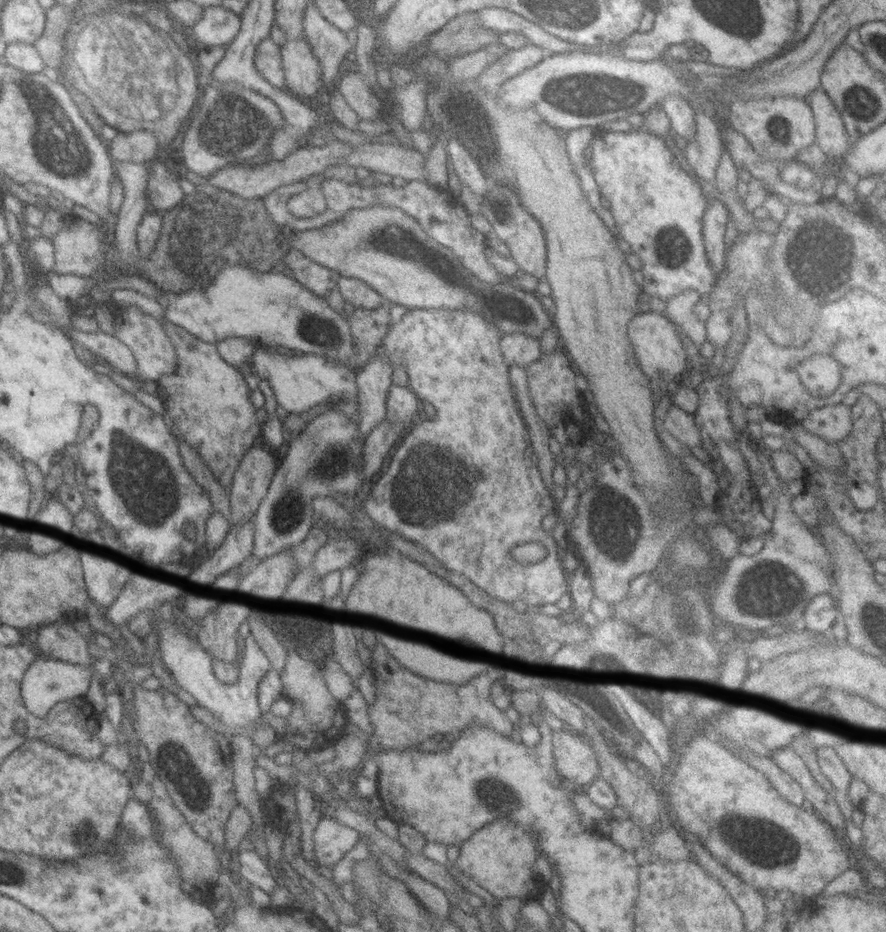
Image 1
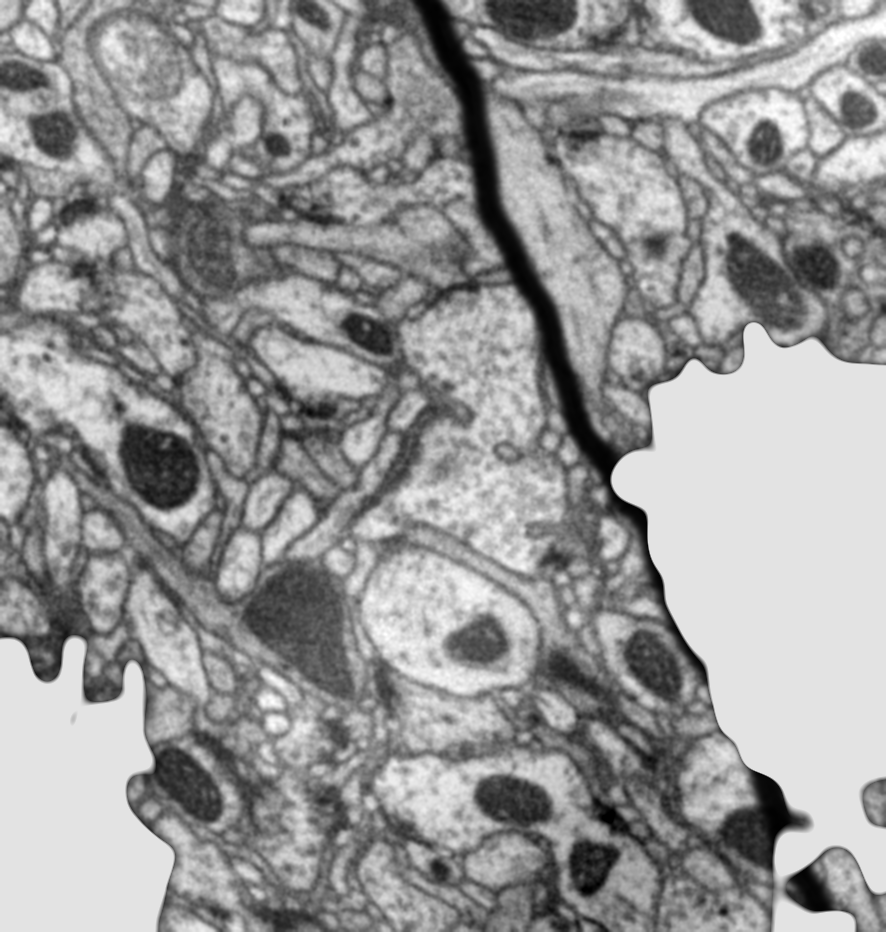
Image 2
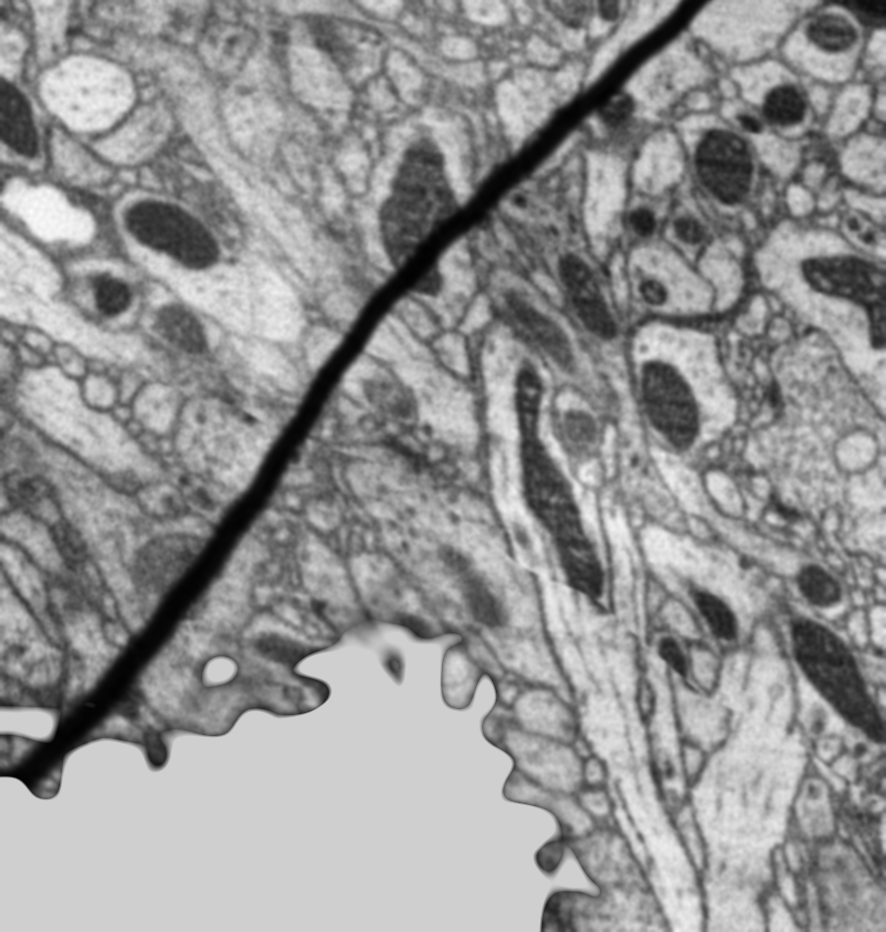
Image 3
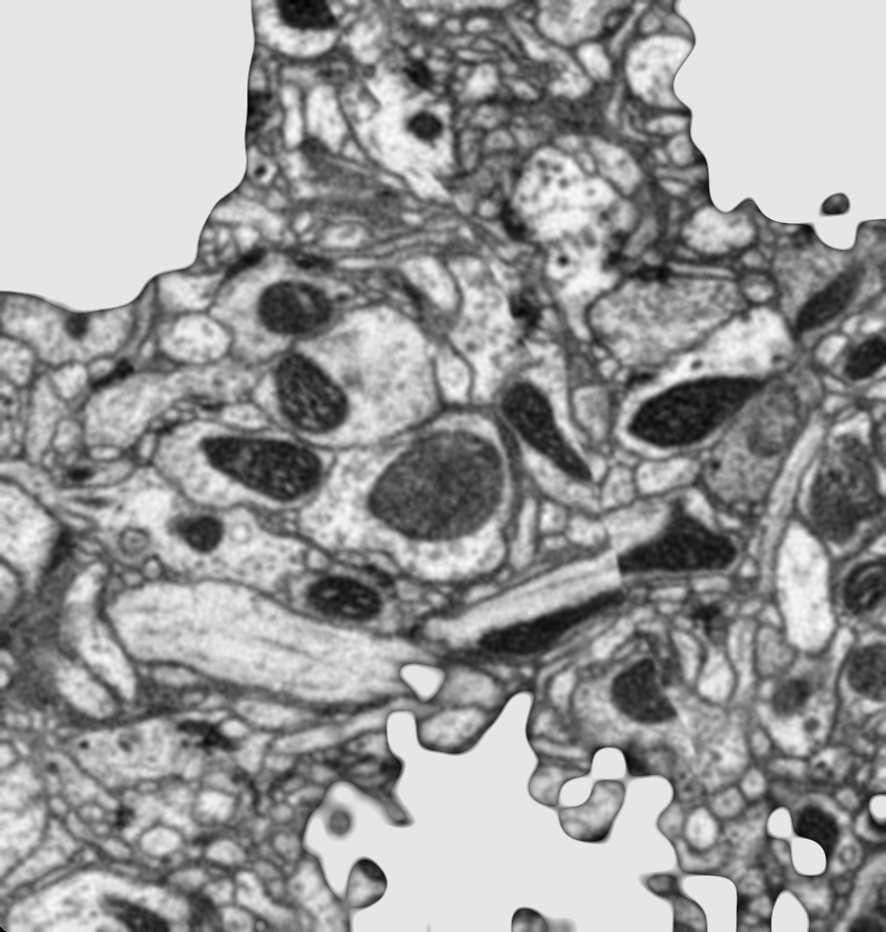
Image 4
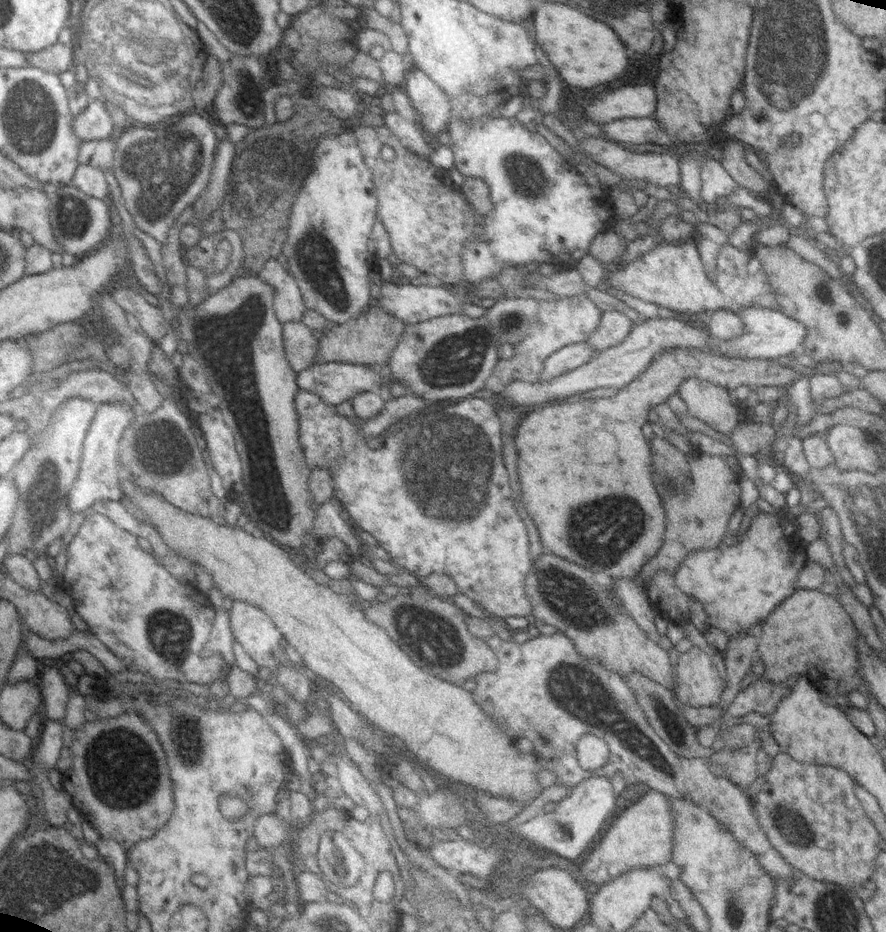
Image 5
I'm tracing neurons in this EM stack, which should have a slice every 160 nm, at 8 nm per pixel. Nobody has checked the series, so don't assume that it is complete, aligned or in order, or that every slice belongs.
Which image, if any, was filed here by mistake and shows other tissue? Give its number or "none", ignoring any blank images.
3

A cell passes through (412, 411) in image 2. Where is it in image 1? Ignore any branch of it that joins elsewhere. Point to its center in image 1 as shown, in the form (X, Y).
(402, 405)

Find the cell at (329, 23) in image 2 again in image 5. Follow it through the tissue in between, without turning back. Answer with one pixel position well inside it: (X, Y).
(5, 174)

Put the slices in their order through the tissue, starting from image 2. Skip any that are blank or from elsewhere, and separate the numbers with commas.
2, 1, 5, 4

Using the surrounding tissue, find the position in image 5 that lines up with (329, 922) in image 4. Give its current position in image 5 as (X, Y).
(176, 840)

